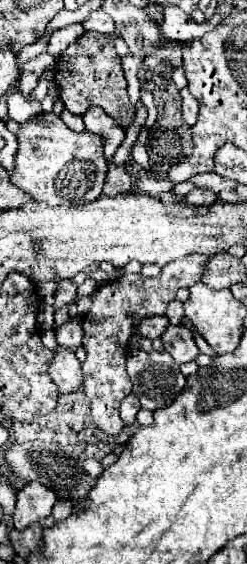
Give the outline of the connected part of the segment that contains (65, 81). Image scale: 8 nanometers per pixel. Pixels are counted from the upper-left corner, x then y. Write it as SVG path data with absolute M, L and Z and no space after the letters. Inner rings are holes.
M87 31L81 39L71 43L57 59L55 81L61 89L61 101L65 103L65 107L71 113L81 115L91 105L99 105L107 113L109 113L109 109L113 109L113 105L101 105L101 101L97 101L97 97L101 97L101 89L105 89L105 81L109 81L109 77L117 77L117 73L123 73L121 61L115 53L115 45L113 45L115 37L117 35L111 35L111 33L103 35L97 31Z

